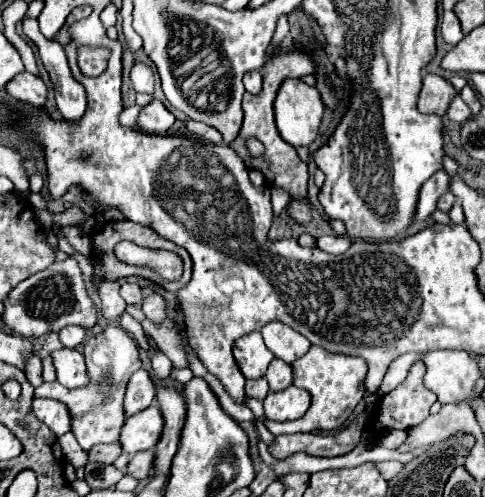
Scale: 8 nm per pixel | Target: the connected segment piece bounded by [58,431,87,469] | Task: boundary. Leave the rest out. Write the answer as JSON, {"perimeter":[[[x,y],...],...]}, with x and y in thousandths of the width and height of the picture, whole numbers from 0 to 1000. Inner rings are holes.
{"perimeter":[[[146,867],[124,877],[120,891],[140,932],[148,934],[155,944],[175,940],[179,932],[179,911],[169,905]]]}

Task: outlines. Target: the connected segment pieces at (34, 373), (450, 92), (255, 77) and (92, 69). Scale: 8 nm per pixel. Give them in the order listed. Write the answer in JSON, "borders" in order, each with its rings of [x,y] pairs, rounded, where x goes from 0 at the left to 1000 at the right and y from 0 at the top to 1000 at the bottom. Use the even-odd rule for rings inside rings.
{"borders":[[[[66,714],[54,730],[54,759],[70,779],[82,779],[91,771],[87,763],[87,722],[78,714]]],[[[874,151],[870,163],[870,183],[862,199],[862,219],[870,227],[895,227],[895,231],[915,231],[928,215],[928,203],[940,195],[940,179],[911,155],[903,151]]],[[[520,143],[503,151],[503,175],[511,187],[532,191],[540,183],[540,147],[536,143]]],[[[169,93],[159,107],[161,133],[173,151],[198,155],[219,139],[225,115],[225,99]]]]}

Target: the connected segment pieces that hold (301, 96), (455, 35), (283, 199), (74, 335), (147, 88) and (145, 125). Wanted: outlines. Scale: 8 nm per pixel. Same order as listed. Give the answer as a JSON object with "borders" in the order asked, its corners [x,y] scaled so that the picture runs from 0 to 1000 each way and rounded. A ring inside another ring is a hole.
{"borders":[[[[594,159],[573,183],[565,227],[577,276],[606,296],[635,296],[664,252],[668,207],[647,175]]],[[[915,22],[907,66],[911,66],[915,82],[928,87],[928,91],[940,91],[957,74],[957,66],[948,58],[948,42],[944,42],[944,34],[932,22]]],[[[559,378],[559,408],[565,435],[575,435],[596,404],[594,388],[579,378]]],[[[144,654],[144,658],[132,658],[132,662],[124,666],[124,686],[132,690],[132,698],[157,702],[161,694],[169,694],[173,682],[177,682],[177,662],[173,662],[173,658]]],[[[289,119],[276,123],[276,135],[268,143],[268,159],[272,159],[276,179],[285,187],[318,187],[318,143],[297,123],[289,123]]],[[[313,199],[285,235],[285,260],[309,268],[342,268],[359,247],[359,231],[338,215],[334,203]]]]}

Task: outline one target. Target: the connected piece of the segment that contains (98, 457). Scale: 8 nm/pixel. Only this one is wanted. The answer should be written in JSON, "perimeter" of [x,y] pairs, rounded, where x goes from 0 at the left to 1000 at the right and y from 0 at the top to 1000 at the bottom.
{"perimeter":[[[227,891],[227,895],[198,895],[186,911],[181,911],[181,928],[214,928],[214,932],[235,932],[243,924],[243,915],[252,911],[252,895],[247,891]]]}

